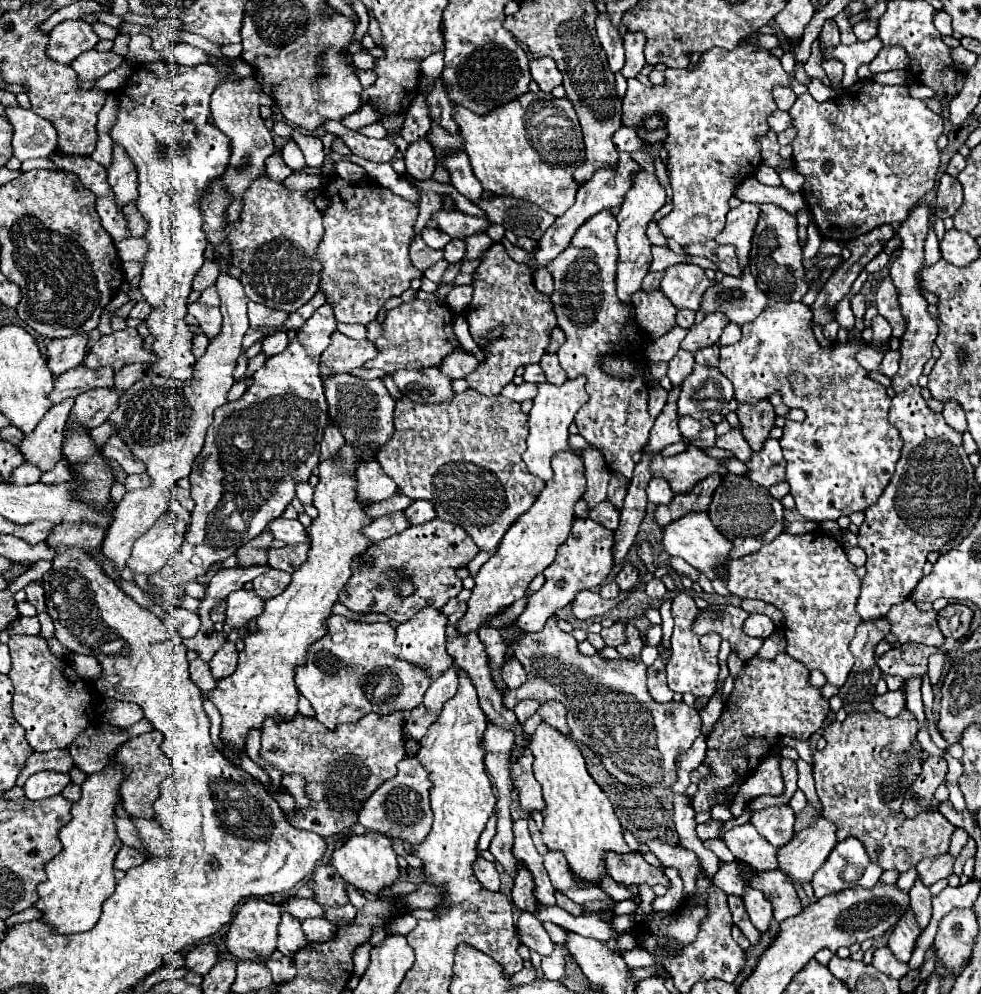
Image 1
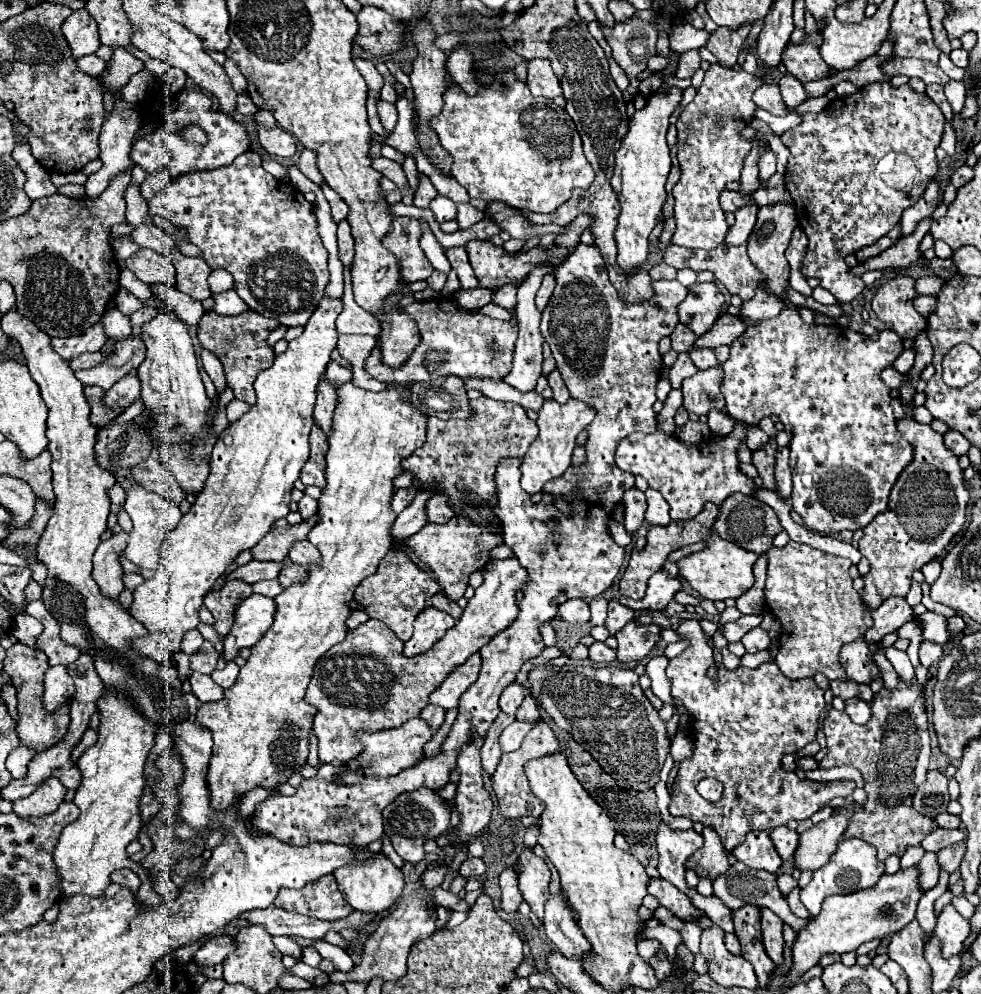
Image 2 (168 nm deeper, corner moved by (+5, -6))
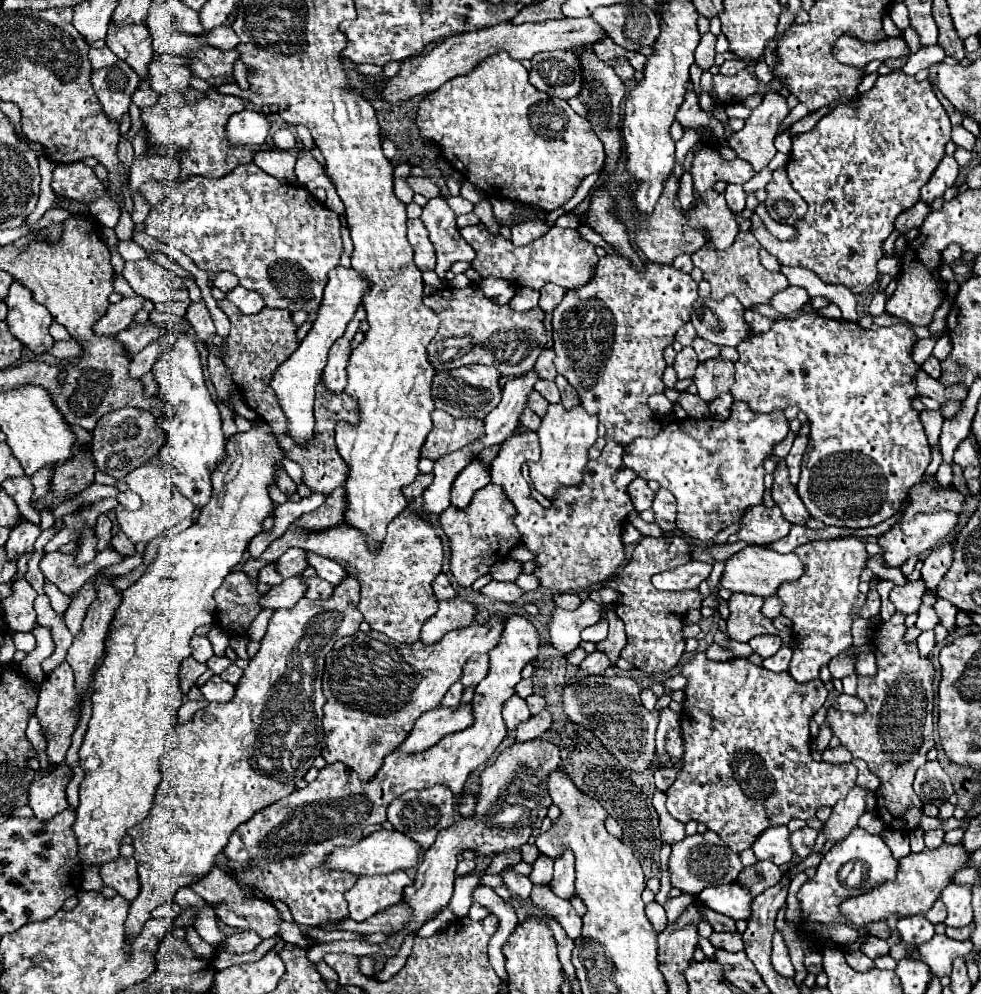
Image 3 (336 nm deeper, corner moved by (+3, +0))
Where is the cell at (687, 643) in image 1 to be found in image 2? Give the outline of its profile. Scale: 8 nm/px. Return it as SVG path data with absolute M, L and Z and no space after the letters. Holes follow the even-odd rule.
M680 620L676 626L676 632L682 640L688 640L690 646L676 658L670 660L666 668L666 676L672 682L672 698L678 698L684 708L692 714L692 738L694 738L694 754L680 762L678 768L678 784L672 792L670 812L672 816L686 816L692 822L702 822L704 826L716 828L716 832L722 838L724 848L730 852L736 844L742 844L744 836L752 830L768 830L786 824L788 820L806 820L816 810L824 808L832 798L836 796L850 796L854 790L854 782L840 780L840 782L810 782L800 780L796 772L786 772L780 766L780 758L784 754L792 754L802 750L806 744L816 740L818 732L818 718L824 710L824 692L816 686L812 678L802 680L790 680L784 676L776 662L766 662L758 668L746 668L738 666L736 670L726 670L720 666L718 680L708 678L706 670L712 666L712 648L710 648L710 636L704 634L698 620ZM704 778L716 778L722 782L724 792L718 802L702 800L696 792L696 784Z

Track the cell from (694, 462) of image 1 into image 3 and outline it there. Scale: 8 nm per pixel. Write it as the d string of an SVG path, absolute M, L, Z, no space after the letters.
M734 400L732 412L730 412L730 418L728 418L728 420L718 420L718 418L714 418L714 416L704 418L704 420L686 418L686 420L676 420L676 422L664 426L664 428L660 430L660 434L654 436L654 438L636 438L636 440L634 440L632 444L628 444L626 450L624 450L624 464L626 464L628 468L632 468L638 476L642 476L644 480L656 480L662 488L670 490L670 492L676 496L676 502L678 502L676 526L678 526L680 532L684 532L686 536L692 536L692 538L696 538L696 540L700 540L700 542L704 542L704 544L712 544L714 536L716 536L720 530L724 530L726 526L730 526L730 524L734 524L734 522L740 522L742 514L744 514L750 506L762 504L762 494L764 494L764 466L762 466L762 464L764 464L766 458L772 456L774 446L780 444L780 442L786 438L788 430L790 430L790 420L784 416L784 410L774 410L774 412L768 412L768 414L760 414L760 412L754 412L746 402Z

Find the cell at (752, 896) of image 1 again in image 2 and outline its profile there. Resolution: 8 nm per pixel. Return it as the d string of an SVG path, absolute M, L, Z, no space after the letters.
M760 908L760 928L768 956L774 960L774 964L782 964L782 920L774 912L770 912L770 908Z

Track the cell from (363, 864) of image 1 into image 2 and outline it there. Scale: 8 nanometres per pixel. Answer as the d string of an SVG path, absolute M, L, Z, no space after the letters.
M376 852L374 856L362 860L356 866L336 868L334 878L336 878L336 884L342 892L342 896L348 900L348 904L354 910L362 910L362 912L382 912L382 910L390 908L404 888L402 872L382 852Z

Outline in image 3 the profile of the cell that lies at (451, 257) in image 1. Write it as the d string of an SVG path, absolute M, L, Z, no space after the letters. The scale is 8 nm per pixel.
M428 200L428 206L424 208L420 220L426 224L426 230L430 234L428 238L436 248L435 272L442 280L446 281L443 276L454 262L474 260L474 250L472 246L468 246L468 242L462 242L462 236L456 226L456 214L450 210L446 200Z

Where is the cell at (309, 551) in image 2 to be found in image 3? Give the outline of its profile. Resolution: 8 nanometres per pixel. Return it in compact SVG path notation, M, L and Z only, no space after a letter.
M310 552L308 556L310 556L310 566L316 570L316 574L328 580L332 586L338 586L346 578L346 572L336 562L330 562L328 558L320 558L318 554L310 554Z

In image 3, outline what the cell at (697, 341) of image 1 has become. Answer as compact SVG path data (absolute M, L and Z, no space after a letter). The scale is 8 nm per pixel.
M746 310L744 318L746 318L746 322L754 328L754 332L758 332L758 334L768 332L770 326L774 324L772 318L766 318L766 316L762 316L762 314L758 314L758 312L752 312L752 310Z

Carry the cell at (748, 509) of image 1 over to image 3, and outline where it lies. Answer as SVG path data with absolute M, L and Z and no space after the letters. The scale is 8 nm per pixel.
M764 504L746 510L740 520L738 538L748 544L770 544L780 538L786 538L790 532L790 524L782 516L780 508L766 508Z

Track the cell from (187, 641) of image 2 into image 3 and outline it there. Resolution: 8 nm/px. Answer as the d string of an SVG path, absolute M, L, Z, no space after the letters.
M194 636L190 646L192 646L192 658L196 662L206 662L212 656L212 644L206 636Z

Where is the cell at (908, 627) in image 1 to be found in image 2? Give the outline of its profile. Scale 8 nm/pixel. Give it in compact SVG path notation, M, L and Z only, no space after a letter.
M924 612L920 616L914 616L914 622L922 628L922 642L930 640L940 646L948 642L948 632L946 632L946 618L934 612Z

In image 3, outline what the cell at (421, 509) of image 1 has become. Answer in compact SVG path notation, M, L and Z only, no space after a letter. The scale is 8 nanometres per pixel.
M478 460L470 462L452 486L452 506L466 508L472 502L472 496L486 484L490 484L490 468Z

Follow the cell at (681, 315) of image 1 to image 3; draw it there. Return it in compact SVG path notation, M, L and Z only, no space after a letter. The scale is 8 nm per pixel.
M686 322L686 326L682 326L682 328L678 330L678 334L676 334L676 342L680 342L682 346L692 344L694 338L696 338L696 330L694 330L692 322Z

